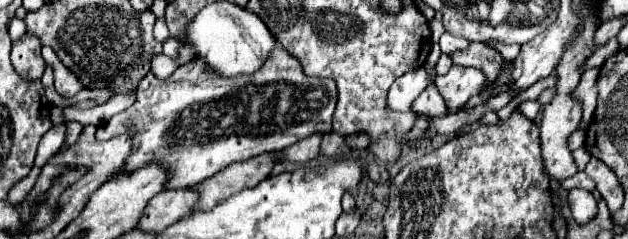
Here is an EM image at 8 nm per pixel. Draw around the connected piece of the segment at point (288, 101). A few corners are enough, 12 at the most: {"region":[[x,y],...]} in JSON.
{"region":[[278,49],[252,75],[198,61],[98,127],[122,169],[194,187],[230,163],[330,133],[332,79]]}

